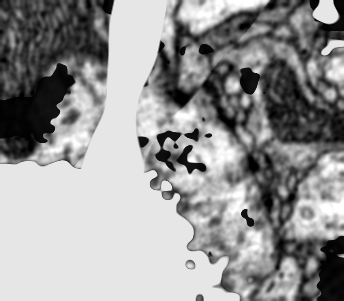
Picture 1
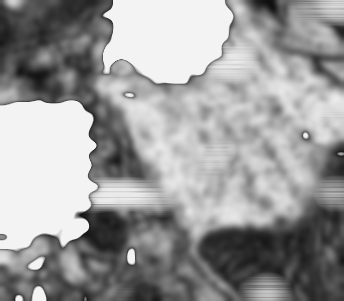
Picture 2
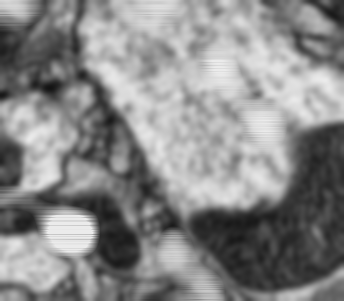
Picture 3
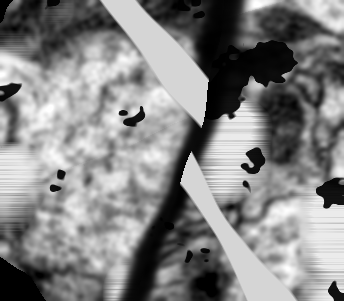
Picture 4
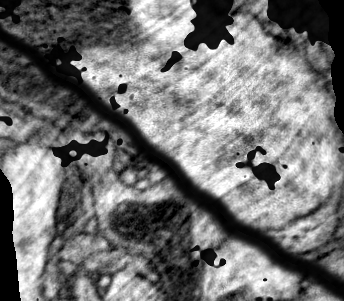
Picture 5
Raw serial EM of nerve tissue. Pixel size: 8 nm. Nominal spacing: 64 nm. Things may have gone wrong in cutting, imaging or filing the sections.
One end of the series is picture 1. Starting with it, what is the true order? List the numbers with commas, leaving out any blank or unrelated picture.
1, 5, 3, 2, 4

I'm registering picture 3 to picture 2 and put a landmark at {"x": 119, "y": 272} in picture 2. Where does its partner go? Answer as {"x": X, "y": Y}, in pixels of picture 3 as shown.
{"x": 134, "y": 288}

